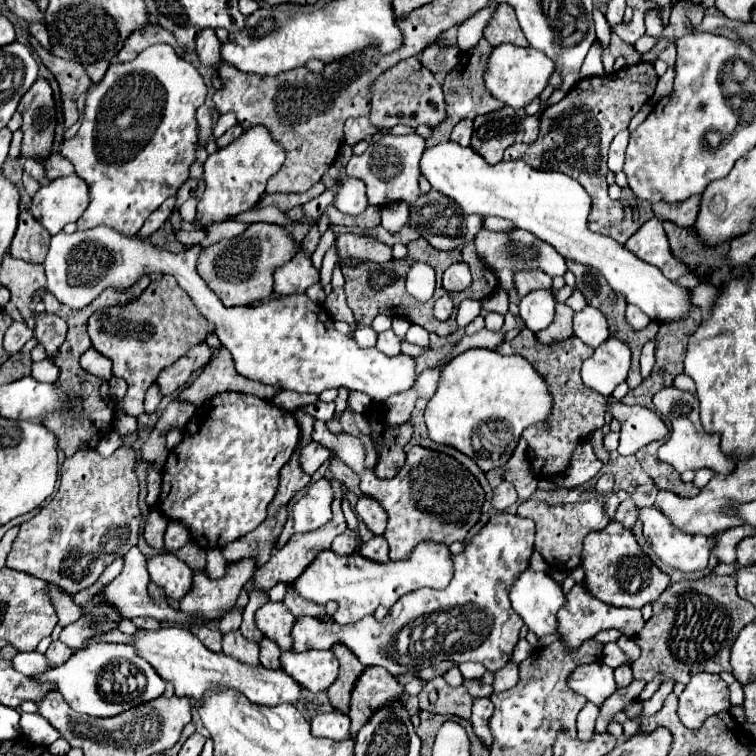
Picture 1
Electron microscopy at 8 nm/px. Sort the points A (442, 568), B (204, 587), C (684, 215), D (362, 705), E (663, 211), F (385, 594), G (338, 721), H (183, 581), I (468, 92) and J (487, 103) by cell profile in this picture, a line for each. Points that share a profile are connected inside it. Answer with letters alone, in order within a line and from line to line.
A F
B
C E
D
G
H
I J

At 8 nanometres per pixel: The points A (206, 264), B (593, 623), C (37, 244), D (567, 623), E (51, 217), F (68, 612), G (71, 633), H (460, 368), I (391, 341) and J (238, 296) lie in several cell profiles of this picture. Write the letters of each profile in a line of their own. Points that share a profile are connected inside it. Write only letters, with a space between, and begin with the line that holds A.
A J
B D
C
E
F
G
H
I

